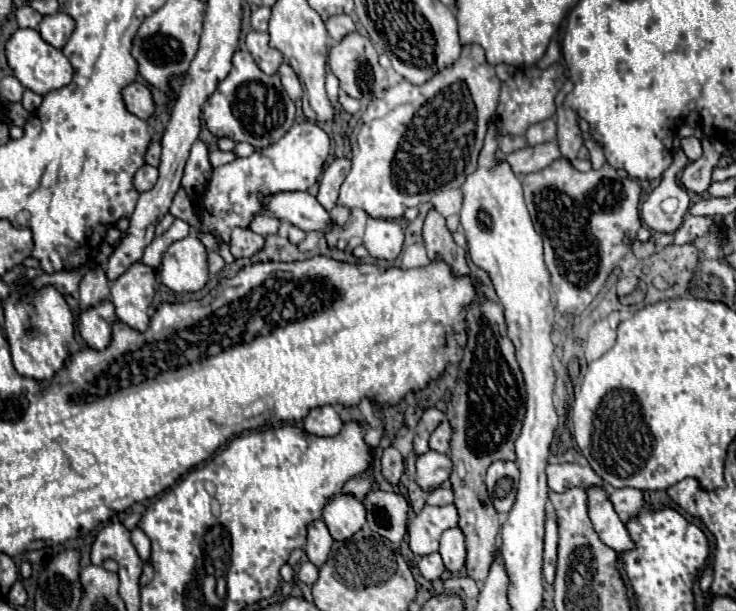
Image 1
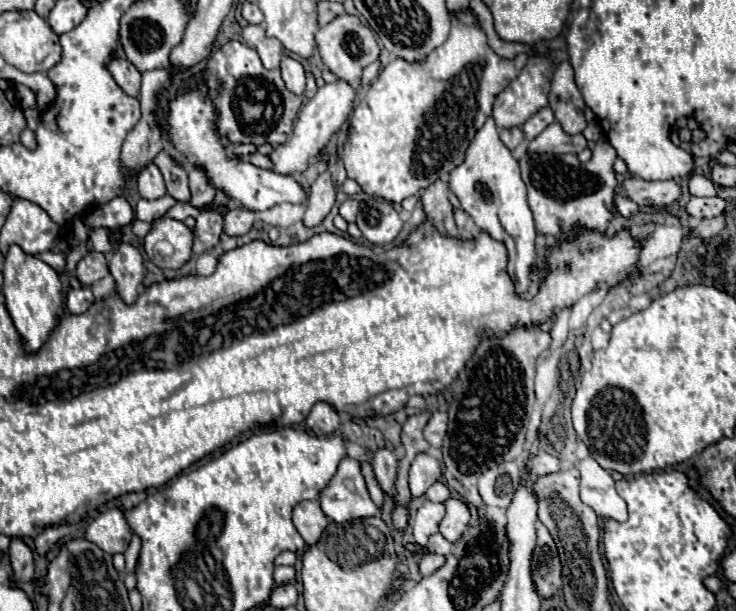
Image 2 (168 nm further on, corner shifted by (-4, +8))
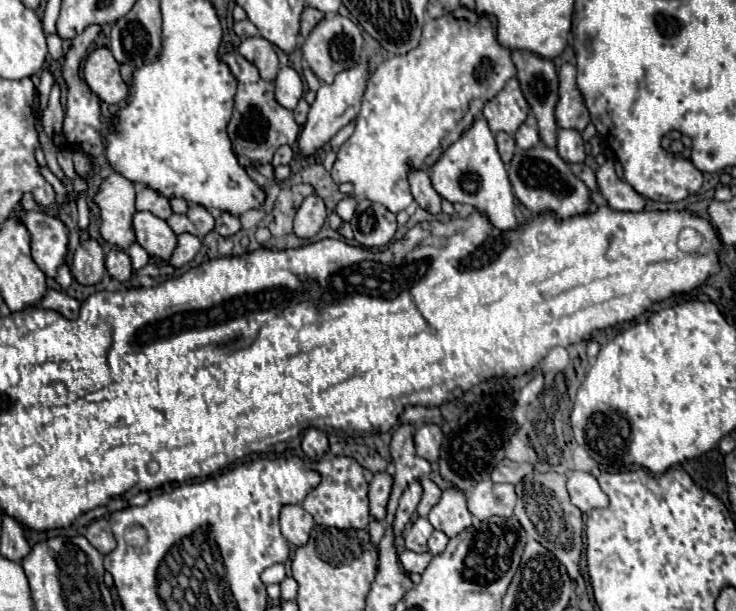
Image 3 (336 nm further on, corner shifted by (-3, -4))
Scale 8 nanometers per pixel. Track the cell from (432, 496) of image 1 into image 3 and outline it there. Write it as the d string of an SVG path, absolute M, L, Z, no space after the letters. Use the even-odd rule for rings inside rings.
M421 478L419 480L421 486L423 486L423 496L421 496L421 502L417 506L417 514L419 516L427 516L427 512L439 502L439 496L441 496L441 490L437 488L437 484L429 478Z

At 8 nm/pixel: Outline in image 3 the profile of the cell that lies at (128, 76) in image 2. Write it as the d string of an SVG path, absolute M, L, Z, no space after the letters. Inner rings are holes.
M99 46L87 54L83 62L83 80L91 92L107 104L119 104L129 96L129 88L119 74L119 64L105 46Z

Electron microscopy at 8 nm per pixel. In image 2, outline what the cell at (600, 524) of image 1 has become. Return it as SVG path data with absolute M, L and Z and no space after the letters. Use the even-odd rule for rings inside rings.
M594 458L580 462L578 470L582 474L580 482L582 502L590 506L602 520L610 518L616 522L626 522L628 520L626 504L618 496L612 476Z

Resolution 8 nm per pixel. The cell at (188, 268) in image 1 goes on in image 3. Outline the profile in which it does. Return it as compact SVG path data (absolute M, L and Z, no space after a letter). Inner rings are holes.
M135 212L133 228L137 234L137 242L149 252L149 256L167 260L175 250L177 236L171 232L165 220L153 216L151 212Z

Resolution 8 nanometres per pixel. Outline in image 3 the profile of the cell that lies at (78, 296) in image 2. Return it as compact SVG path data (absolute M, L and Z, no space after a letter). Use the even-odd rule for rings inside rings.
M47 288L45 296L39 300L39 306L47 308L47 310L55 310L55 312L71 318L71 320L75 316L79 316L79 302L71 296L67 296L65 292L59 292L53 288Z

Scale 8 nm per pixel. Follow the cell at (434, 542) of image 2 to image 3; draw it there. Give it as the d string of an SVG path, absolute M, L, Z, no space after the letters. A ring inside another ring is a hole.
M433 530L433 534L429 536L429 550L431 550L431 554L439 554L439 552L443 552L443 548L447 546L447 536L445 536L445 532L439 532L439 530Z

